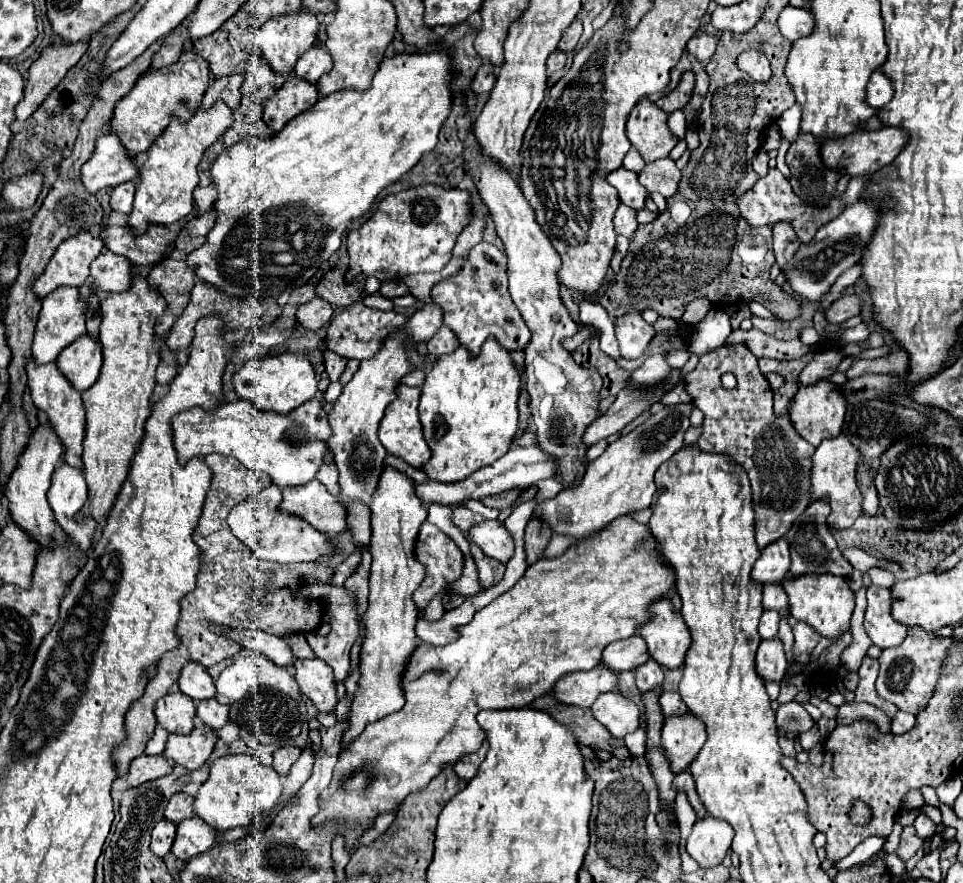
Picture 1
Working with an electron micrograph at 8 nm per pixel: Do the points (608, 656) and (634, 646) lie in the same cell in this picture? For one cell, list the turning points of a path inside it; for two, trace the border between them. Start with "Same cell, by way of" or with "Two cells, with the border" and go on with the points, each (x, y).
Same cell, by way of (629, 651)

